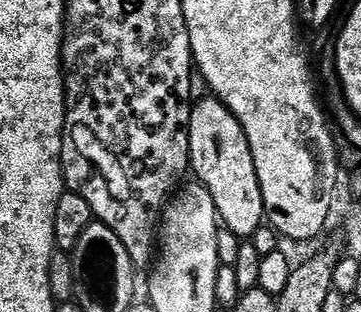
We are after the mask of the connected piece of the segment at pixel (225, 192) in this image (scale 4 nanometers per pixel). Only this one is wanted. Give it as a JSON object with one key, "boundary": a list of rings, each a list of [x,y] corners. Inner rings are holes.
{"boundary":[[[215,97],[194,102],[189,122],[189,161],[191,171],[200,184],[210,191],[217,206],[217,217],[224,230],[238,237],[253,237],[267,219],[267,208],[261,192],[261,179],[257,176],[251,145],[243,133],[243,125]]]}

